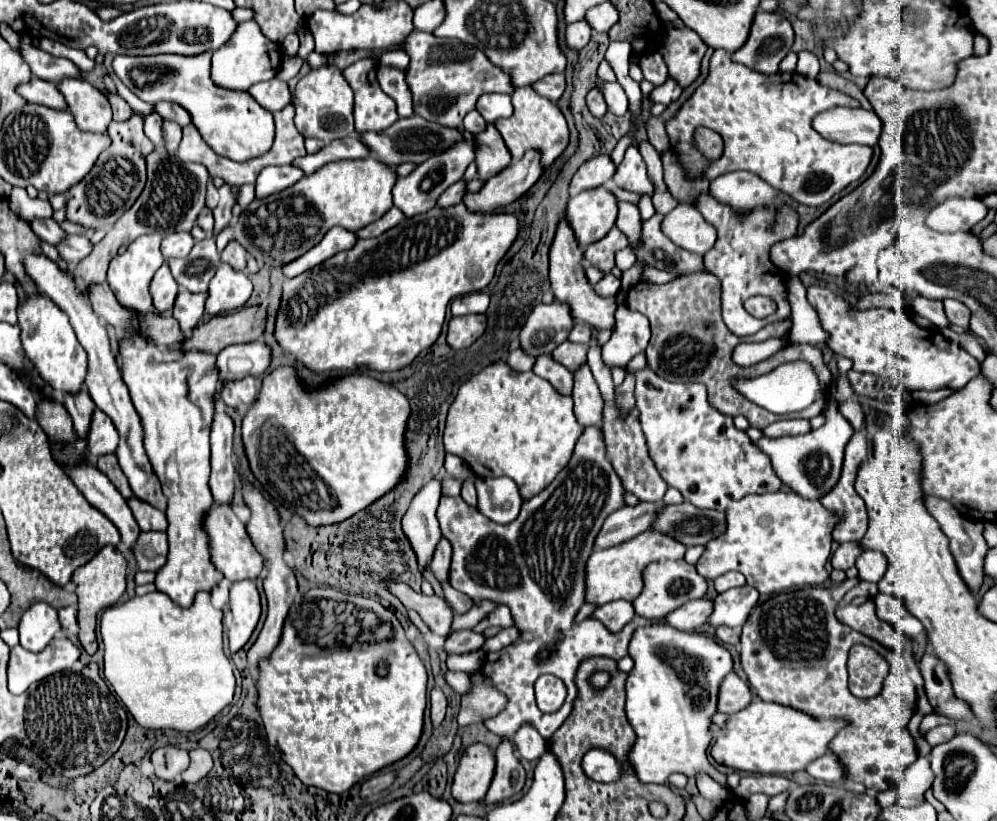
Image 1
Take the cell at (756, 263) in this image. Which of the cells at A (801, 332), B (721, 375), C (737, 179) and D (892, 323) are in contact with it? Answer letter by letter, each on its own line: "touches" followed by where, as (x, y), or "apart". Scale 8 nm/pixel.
A: touches (787, 298)
B: touches (722, 316)
C: touches (736, 208)
D: apart

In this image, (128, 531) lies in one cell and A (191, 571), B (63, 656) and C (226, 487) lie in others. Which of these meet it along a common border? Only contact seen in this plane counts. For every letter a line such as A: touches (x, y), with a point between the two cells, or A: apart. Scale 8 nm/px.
A: apart
B: apart
C: apart

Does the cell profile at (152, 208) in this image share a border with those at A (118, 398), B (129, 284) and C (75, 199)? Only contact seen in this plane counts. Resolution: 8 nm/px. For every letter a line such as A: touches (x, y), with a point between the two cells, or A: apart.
A: touches (77, 284)
B: touches (143, 235)
C: touches (137, 197)

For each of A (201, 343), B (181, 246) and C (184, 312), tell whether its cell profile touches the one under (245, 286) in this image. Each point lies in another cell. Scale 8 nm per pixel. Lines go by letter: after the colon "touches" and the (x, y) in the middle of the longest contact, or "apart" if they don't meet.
A: touches (228, 312)
B: apart
C: touches (205, 300)

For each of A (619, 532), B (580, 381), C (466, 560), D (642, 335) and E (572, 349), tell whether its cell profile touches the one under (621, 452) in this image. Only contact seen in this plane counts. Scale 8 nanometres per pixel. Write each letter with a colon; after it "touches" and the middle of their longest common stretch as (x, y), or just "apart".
A: touches (651, 502)
B: touches (599, 390)
C: touches (610, 462)
D: touches (603, 359)
E: touches (586, 353)

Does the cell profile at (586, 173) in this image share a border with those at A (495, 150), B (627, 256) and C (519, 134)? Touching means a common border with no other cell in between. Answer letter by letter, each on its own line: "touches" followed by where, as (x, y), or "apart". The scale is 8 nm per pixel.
A: apart
B: apart
C: apart

